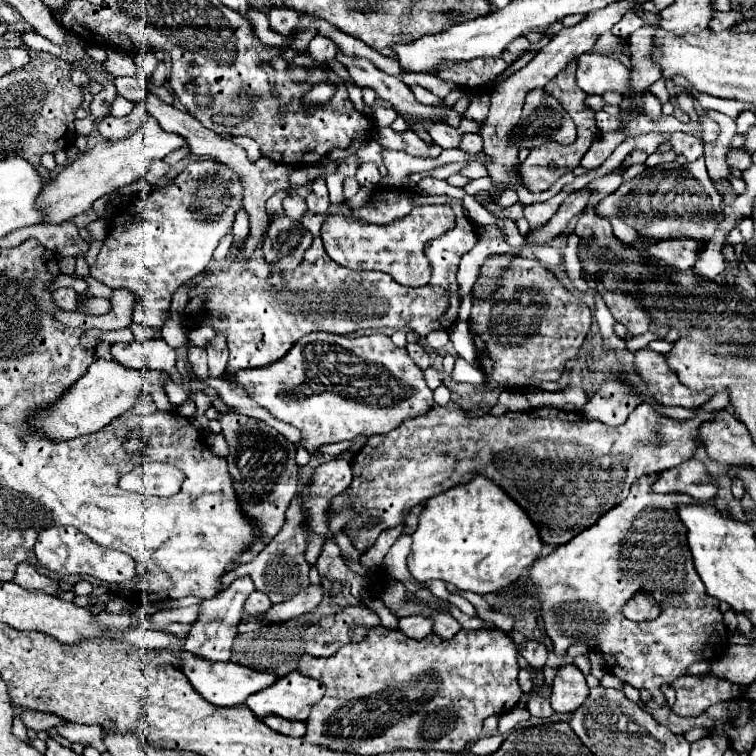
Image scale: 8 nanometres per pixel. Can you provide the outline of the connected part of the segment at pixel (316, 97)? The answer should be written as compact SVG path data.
M319 83L319 85L313 85L311 91L305 95L305 105L321 105L325 101L329 101L333 97L333 93L337 91L335 85L329 85L329 83Z

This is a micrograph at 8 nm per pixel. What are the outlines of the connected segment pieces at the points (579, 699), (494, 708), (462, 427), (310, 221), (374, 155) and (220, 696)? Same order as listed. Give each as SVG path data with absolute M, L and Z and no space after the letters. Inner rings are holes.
M563 665L551 689L551 707L557 713L573 713L589 695L585 675L575 665Z
M381 625L369 629L365 641L345 645L331 657L301 655L297 671L305 677L321 679L325 685L323 699L313 705L307 723L305 741L325 745L335 751L351 751L357 755L381 755L399 749L411 751L463 751L467 743L479 739L483 721L489 715L509 713L523 697L517 683L517 647L511 637L499 629L467 631L461 629L453 639L429 635L425 639L409 639L399 629L391 631Z
M641 403L623 425L609 427L601 421L585 419L579 409L565 411L539 407L525 413L469 419L459 407L447 409L433 405L429 413L405 421L391 433L369 437L361 451L349 461L353 469L353 481L347 493L349 501L353 501L353 509L357 509L357 517L345 525L343 533L361 553L373 545L373 529L365 529L365 521L377 521L381 529L397 527L413 505L425 503L433 495L483 475L509 493L513 501L521 505L521 509L525 509L529 519L537 525L539 537L545 545L569 543L575 535L595 525L601 515L621 503L629 495L633 481L637 481L641 475L655 475L691 459L697 451L697 445L701 443L697 441L697 429L701 427L701 421L713 421L713 417L713 413L701 411L691 419L675 421L653 411L649 403Z
M307 211L307 213L303 215L301 223L303 223L307 229L311 229L311 231L315 233L315 237L319 237L319 227L321 227L321 223L323 223L323 215L315 215L315 213Z
M369 139L369 141L365 141L365 143L359 147L357 155L359 155L361 163L365 163L365 161L377 163L377 165L379 165L380 174L384 177L387 174L387 169L385 165L383 165L383 161L381 161L381 151L383 151L383 147L381 147L375 139Z
M185 655L183 661L181 661L181 671L185 673L185 677L189 679L189 683L193 685L193 689L203 697L207 699L209 703L213 705L219 705L219 707L235 707L235 705L243 705L245 699L269 685L273 685L279 675L277 673L261 673L261 671L253 671L249 667L243 667L243 665L235 665L231 661L227 663L211 663L207 659L201 659L201 657L193 657L193 655Z

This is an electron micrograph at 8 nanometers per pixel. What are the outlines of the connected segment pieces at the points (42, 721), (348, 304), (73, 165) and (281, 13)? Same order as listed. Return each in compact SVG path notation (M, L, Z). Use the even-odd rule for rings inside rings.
M21 711L21 721L25 723L27 729L33 729L33 731L41 731L41 729L51 729L55 725L63 725L65 721L55 717L55 715L49 715L49 713L39 713L39 711Z
M377 187L373 189L367 203L367 213L371 223L391 223L403 217L403 213L409 213L409 209L413 209L415 205L423 203L451 205L457 215L456 226L427 245L426 255L433 261L433 283L425 289L407 289L393 281L393 277L389 277L387 273L379 271L349 271L347 267L341 267L331 261L328 255L325 256L325 261L315 261L317 254L309 254L309 251L304 254L305 261L302 261L295 271L271 275L269 267L257 267L257 263L253 261L241 263L244 258L243 241L235 253L239 261L233 261L229 269L228 259L217 263L210 262L205 269L213 277L203 279L201 283L189 281L191 291L187 301L201 297L201 305L193 315L185 317L185 327L193 329L201 327L203 323L209 323L217 333L225 335L229 347L229 375L241 369L255 369L279 361L281 357L285 357L285 351L295 345L297 339L311 331L331 331L337 335L347 335L359 329L405 327L425 337L431 331L449 329L457 319L457 309L461 303L457 293L459 285L455 271L463 253L471 251L479 239L475 233L475 225L465 217L463 201L445 195L425 197L405 189ZM373 299L379 299L379 309L377 305L373 309ZM217 313L227 313L227 319L219 321Z
M149 119L141 129L123 141L99 141L93 149L65 165L57 177L45 185L41 197L37 197L37 205L41 205L41 211L47 215L43 223L63 223L79 213L85 213L99 197L143 177L153 161L167 157L183 143L185 139L181 135L163 131L155 119Z
M271 9L269 11L269 21L271 21L271 29L275 33L281 33L281 35L291 35L299 29L299 15L291 9Z

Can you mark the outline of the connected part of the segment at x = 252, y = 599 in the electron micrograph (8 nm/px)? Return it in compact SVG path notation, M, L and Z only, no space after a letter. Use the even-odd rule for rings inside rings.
M253 591L253 593L247 597L245 607L243 607L245 615L263 615L263 613L267 613L269 609L271 609L271 601L269 601L269 597L267 597L265 593L261 593L261 591Z

